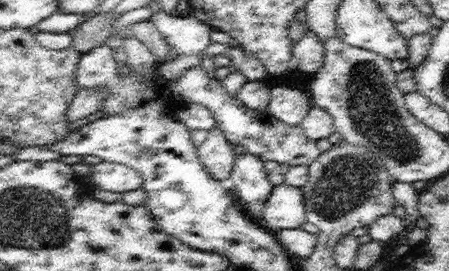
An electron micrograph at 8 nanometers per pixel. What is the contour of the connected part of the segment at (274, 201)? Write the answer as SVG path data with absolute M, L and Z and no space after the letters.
M287 182L276 186L265 208L264 224L271 230L299 229L308 221L305 190Z

